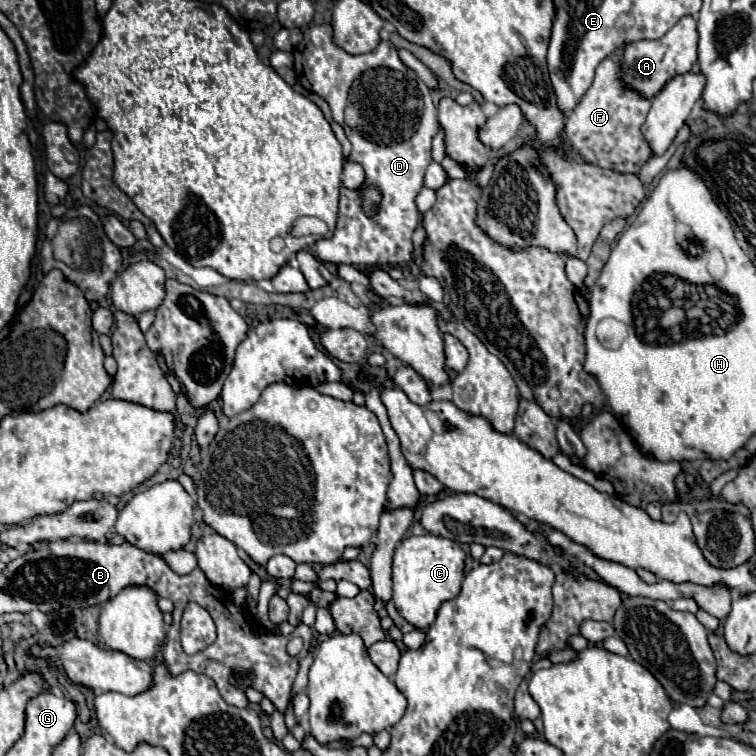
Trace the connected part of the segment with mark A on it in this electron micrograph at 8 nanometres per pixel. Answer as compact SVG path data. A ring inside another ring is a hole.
M692 16L680 18L662 38L638 40L626 44L624 60L622 60L626 86L638 90L646 98L654 98L672 76L692 70L694 62L698 60L696 46L698 46L698 32L696 32L696 20Z

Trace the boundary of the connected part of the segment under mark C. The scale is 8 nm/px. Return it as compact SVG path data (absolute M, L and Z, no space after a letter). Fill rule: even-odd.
M422 534L404 538L396 546L392 564L392 600L398 608L398 614L414 628L426 630L434 622L440 604L460 594L460 584L464 578L464 560L466 552L460 548L460 544L442 536Z

